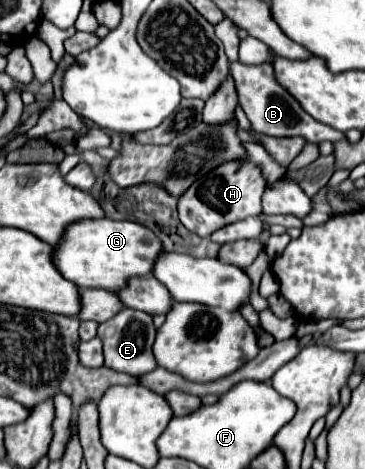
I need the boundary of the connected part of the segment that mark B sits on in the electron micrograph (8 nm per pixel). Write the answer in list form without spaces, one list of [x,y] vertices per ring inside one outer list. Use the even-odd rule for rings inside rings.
[[[234,61],[230,65],[230,73],[236,81],[240,107],[246,113],[246,117],[256,133],[268,135],[268,137],[304,137],[306,141],[312,141],[312,143],[320,143],[320,141],[334,143],[338,139],[344,139],[342,131],[334,131],[334,127],[326,127],[324,123],[310,119],[310,115],[306,115],[306,111],[302,111],[302,107],[298,107],[296,99],[286,95],[286,91],[282,91],[282,87],[278,87],[278,83],[274,83],[274,71],[272,71],[270,63],[244,65],[244,63]]]

